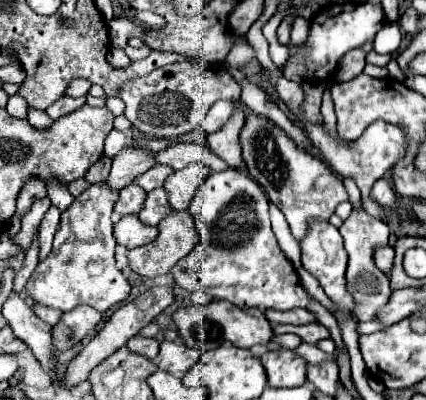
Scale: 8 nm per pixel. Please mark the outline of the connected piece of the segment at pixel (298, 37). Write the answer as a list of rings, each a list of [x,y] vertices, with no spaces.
[[[296,17],[291,26],[290,44],[300,44],[306,40],[306,30],[310,28],[310,22],[303,17]]]

